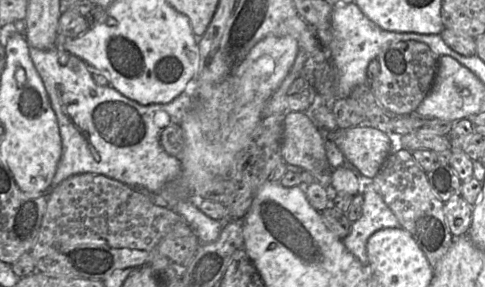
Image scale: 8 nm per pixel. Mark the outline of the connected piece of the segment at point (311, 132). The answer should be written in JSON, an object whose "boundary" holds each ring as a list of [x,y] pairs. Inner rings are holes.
{"boundary":[[[287,112],[282,155],[287,165],[310,172],[319,184],[331,190],[334,169],[326,154],[325,139],[306,113]]]}

